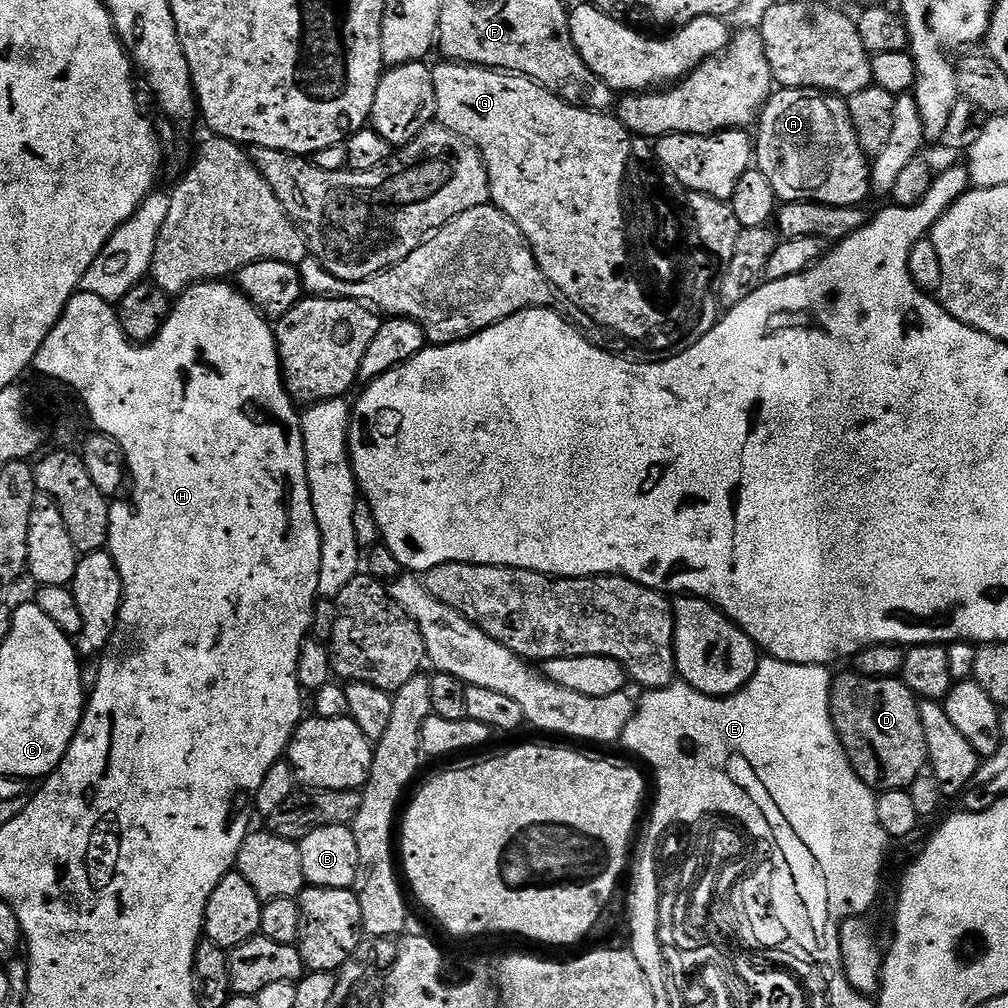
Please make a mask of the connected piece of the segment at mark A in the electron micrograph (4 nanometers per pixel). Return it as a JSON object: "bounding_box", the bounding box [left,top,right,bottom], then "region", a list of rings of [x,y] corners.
{"bounding_box":[754,88,870,208],"region":[[[780,88],[768,97],[755,128],[754,164],[774,186],[777,201],[809,200],[854,208],[863,205],[863,200],[870,196],[870,160],[862,146],[858,146],[848,105],[841,97]]]}

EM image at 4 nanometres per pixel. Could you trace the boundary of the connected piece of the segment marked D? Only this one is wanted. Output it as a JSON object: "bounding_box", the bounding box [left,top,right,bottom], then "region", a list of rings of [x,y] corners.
{"bounding_box":[830,670,928,790],"region":[[[849,670],[845,676],[837,675],[833,679],[830,706],[832,721],[836,727],[836,737],[842,742],[848,763],[854,766],[864,785],[873,790],[908,789],[914,782],[914,778],[918,778],[918,774],[926,767],[928,751],[926,734],[922,734],[918,697],[906,687],[903,680],[899,678],[875,680]]]}

